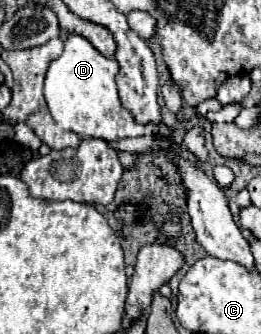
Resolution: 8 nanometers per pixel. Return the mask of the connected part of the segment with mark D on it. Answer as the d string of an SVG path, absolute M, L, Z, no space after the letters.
M69 35L63 53L51 61L45 77L45 99L53 119L67 131L81 135L81 139L119 141L123 137L139 137L151 133L171 135L171 129L161 125L137 125L127 109L121 107L117 97L115 75L119 65L115 59L101 55L85 37Z

